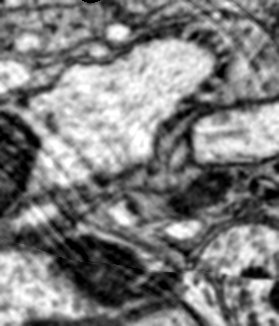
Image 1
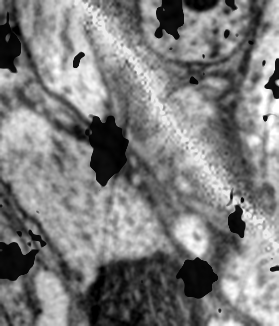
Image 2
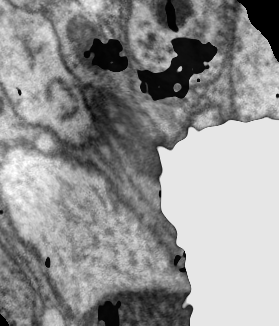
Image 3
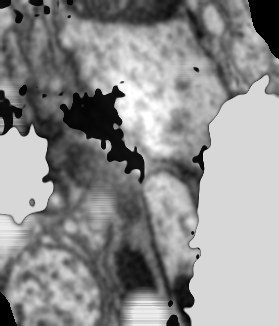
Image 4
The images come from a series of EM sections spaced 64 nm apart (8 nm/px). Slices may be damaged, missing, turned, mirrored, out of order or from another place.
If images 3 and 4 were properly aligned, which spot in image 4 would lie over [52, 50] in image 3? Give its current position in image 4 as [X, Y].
[179, 300]

